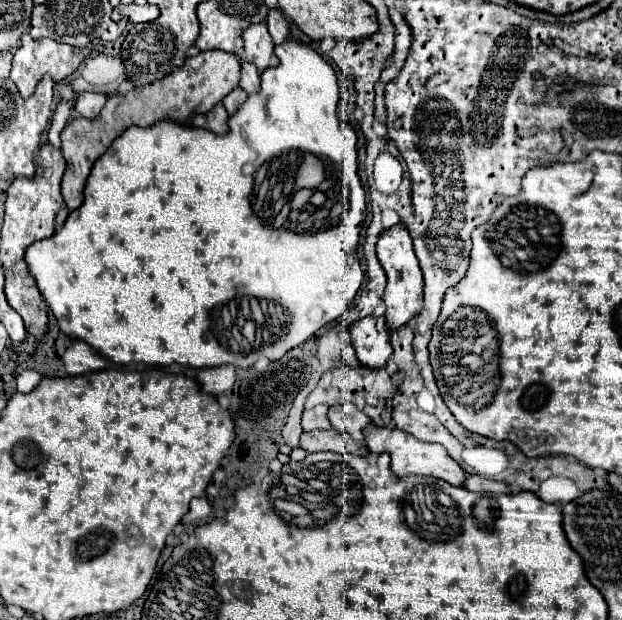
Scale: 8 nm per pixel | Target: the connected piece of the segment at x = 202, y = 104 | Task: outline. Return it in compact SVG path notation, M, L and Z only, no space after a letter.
M209 50L201 52L195 58L189 58L181 68L169 74L165 80L157 80L149 88L135 88L127 94L113 94L107 98L101 114L95 120L73 118L61 132L61 154L67 162L67 170L63 176L61 192L69 210L79 208L83 202L83 190L95 160L107 152L111 142L123 134L131 124L135 126L153 126L163 120L171 122L187 122L197 114L205 114L215 108L231 90L239 86L241 80L241 60L237 54Z

